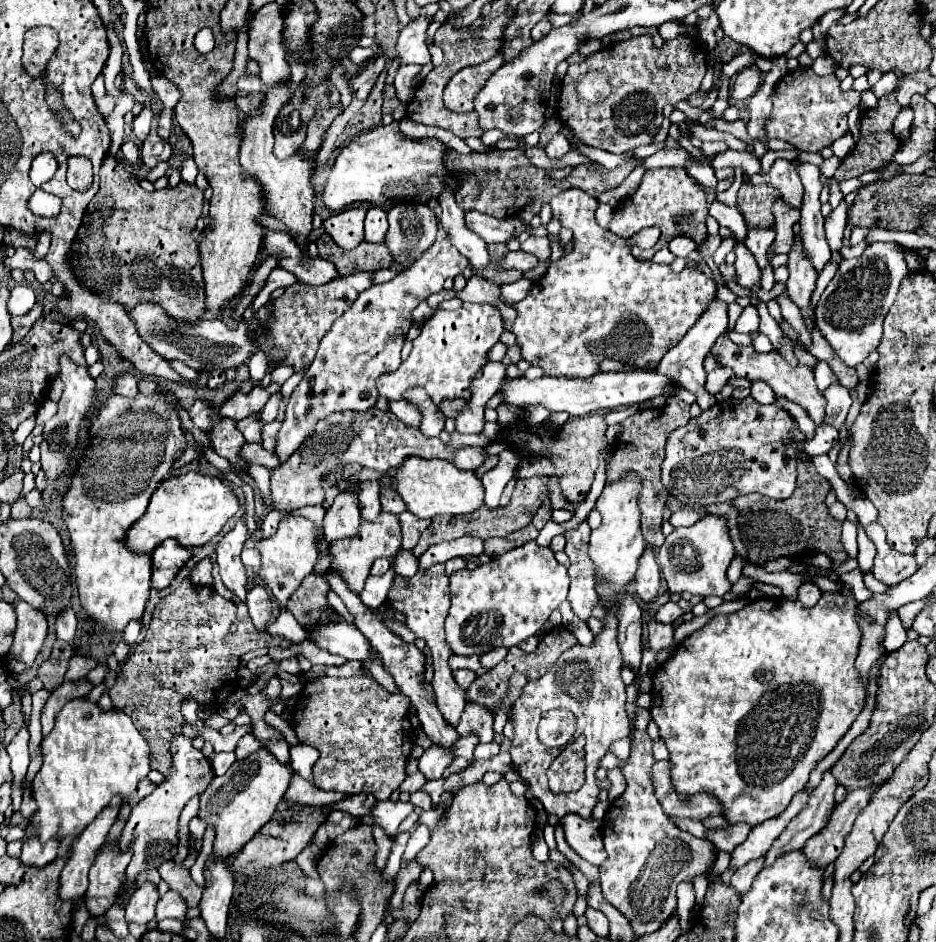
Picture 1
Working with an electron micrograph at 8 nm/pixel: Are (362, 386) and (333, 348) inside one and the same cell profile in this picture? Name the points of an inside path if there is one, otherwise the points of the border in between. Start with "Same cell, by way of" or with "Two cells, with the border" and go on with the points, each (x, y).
Same cell, by way of (339, 369)

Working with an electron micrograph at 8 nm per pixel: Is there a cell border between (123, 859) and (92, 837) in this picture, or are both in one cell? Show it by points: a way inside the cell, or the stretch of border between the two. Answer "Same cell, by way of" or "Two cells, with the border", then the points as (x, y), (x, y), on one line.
Two cells, with the border (83, 899), (89, 887), (90, 867), (94, 864), (101, 846), (106, 844)

